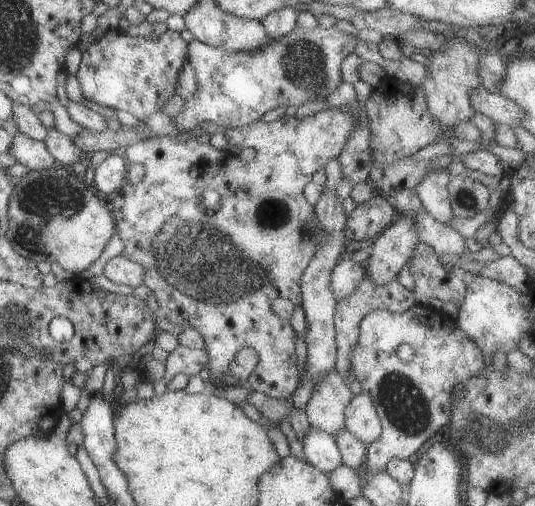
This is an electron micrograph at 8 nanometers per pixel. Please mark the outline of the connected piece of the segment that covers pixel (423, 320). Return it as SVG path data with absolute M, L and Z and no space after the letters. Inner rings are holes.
M414 304L410 313L404 314L372 309L360 321L358 338L349 354L349 365L360 383L361 392L371 399L381 424L378 438L366 445L364 462L368 472L384 471L390 459L407 459L438 429L444 428L451 413L450 394L454 386L461 380L478 375L486 366L478 345L457 327L454 318L438 311L422 304ZM400 344L408 344L414 351L414 357L409 362L401 362L396 357L396 348Z

